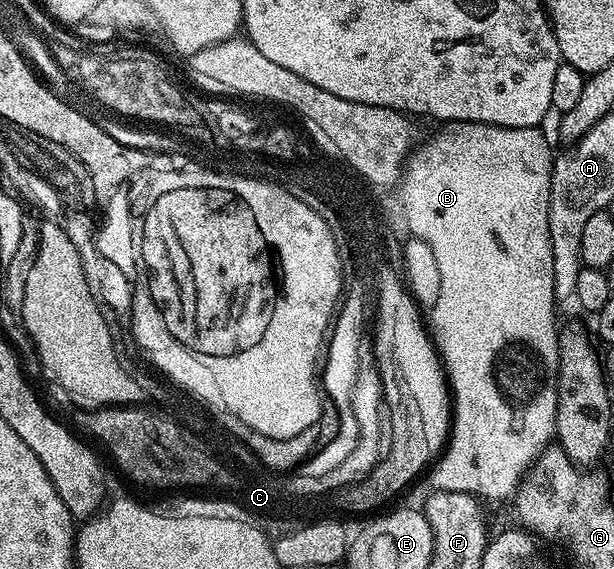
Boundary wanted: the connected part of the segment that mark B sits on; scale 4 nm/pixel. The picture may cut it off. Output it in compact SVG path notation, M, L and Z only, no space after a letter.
M456 122L451 126L444 126L437 136L432 136L424 145L421 143L409 155L402 171L403 180L401 188L398 191L398 197L404 203L404 220L408 223L408 228L415 239L421 240L434 252L434 262L438 264L438 274L440 275L440 289L438 290L438 302L430 309L432 316L432 324L430 323L430 332L434 337L434 343L438 349L438 355L442 361L443 367L446 369L447 379L450 381L450 396L454 401L454 415L450 420L450 435L446 441L446 447L443 449L442 455L435 461L432 472L432 488L437 492L470 492L477 498L488 500L504 500L515 497L516 489L522 483L522 477L529 468L532 467L532 461L549 447L550 441L553 439L556 431L556 407L558 406L558 366L560 365L560 355L558 354L558 323L556 324L556 307L558 301L554 294L554 254L550 250L550 186L552 185L552 162L554 159L554 151L548 145L546 137L540 133L539 127L534 128L503 128L502 126L494 126L493 124L473 124L471 122Z

